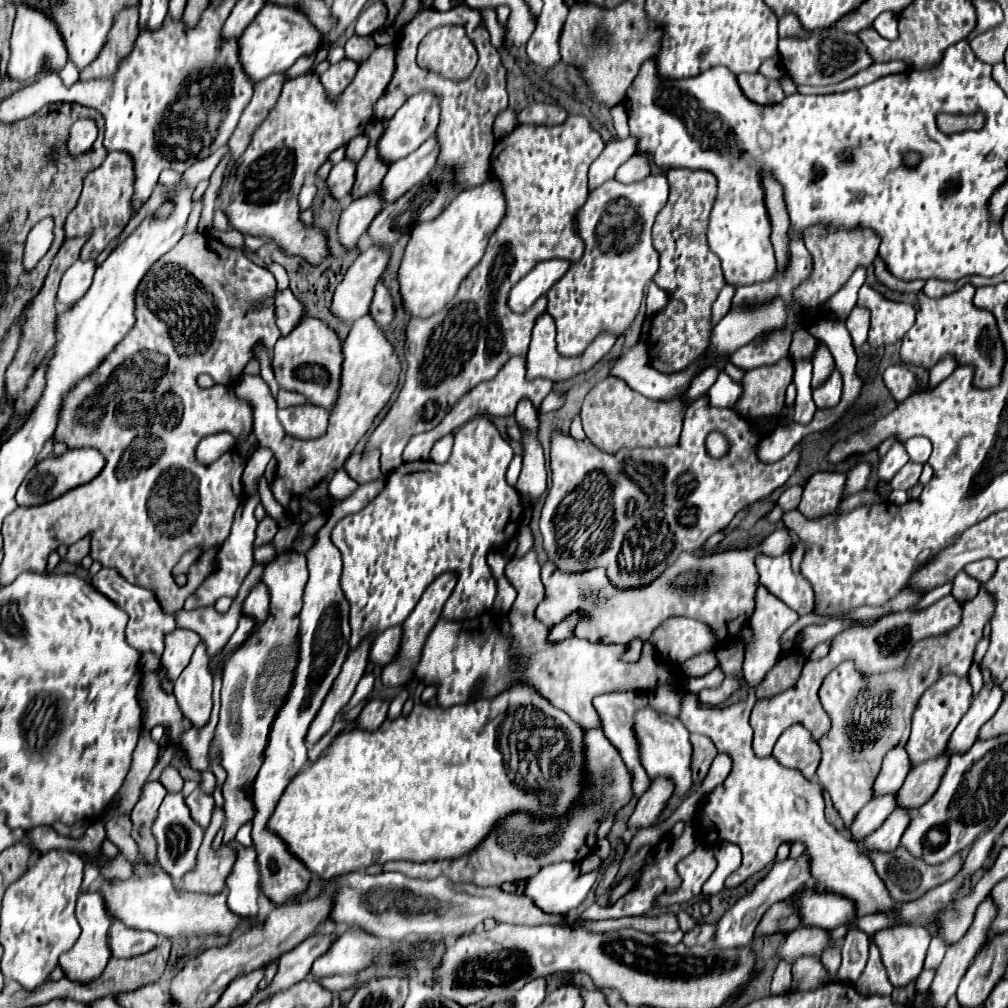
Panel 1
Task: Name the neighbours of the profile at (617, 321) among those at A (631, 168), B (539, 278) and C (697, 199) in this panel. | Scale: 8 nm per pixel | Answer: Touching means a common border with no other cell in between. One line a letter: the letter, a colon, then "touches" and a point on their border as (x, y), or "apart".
A: touches (634, 182)
B: touches (559, 279)
C: touches (653, 225)

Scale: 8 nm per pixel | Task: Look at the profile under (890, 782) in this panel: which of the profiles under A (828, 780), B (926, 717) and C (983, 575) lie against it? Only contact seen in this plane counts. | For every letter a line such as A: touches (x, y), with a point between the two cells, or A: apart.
A: touches (880, 768)
B: touches (907, 756)
C: apart

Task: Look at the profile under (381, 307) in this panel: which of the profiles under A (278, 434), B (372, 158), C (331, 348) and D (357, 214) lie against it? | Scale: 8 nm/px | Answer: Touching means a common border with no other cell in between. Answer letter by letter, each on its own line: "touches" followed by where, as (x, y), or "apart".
A: touches (374, 322)
B: apart
C: apart
D: apart

